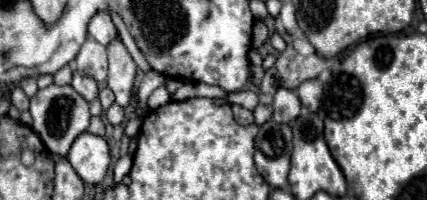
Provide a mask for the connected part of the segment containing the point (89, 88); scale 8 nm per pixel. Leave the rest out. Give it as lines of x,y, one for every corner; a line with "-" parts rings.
74,73
74,79
72,79
72,87
88,101
92,103
96,97
98,97
98,83
90,77
82,77
80,73

